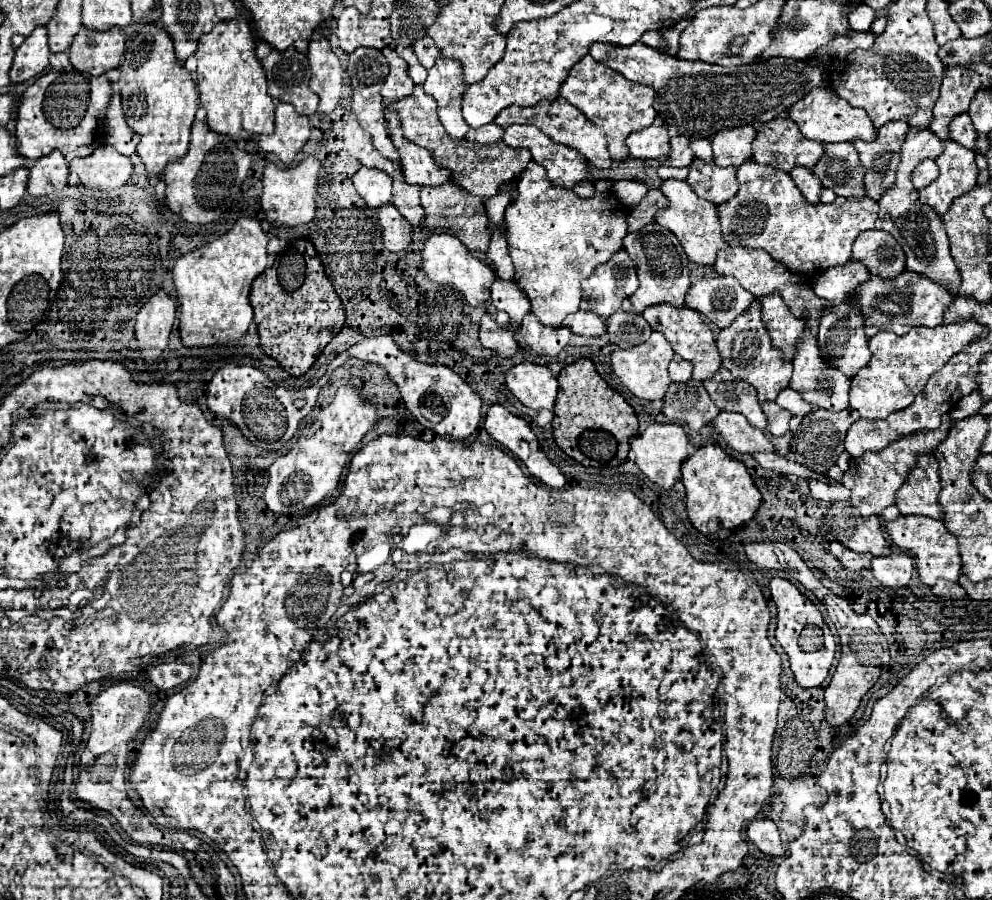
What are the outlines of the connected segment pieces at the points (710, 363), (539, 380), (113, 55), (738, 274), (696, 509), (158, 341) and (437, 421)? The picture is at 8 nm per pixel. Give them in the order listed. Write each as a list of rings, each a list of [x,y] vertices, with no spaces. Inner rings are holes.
[[[653,305],[653,307],[645,309],[645,313],[641,317],[651,325],[653,331],[659,331],[665,335],[665,339],[671,343],[675,353],[679,353],[683,359],[693,363],[693,379],[695,381],[703,383],[717,373],[717,369],[721,367],[721,357],[717,353],[715,339],[713,339],[709,325],[703,321],[703,317],[697,311],[687,309],[687,307],[673,309],[671,305]]]
[[[519,363],[507,373],[509,391],[527,407],[553,409],[557,397],[557,379],[549,371],[549,367],[535,363]]]
[[[81,29],[77,39],[69,47],[71,65],[89,75],[103,75],[109,69],[121,67],[125,53],[125,37],[121,29],[107,29],[105,33],[93,33],[91,29]]]
[[[729,247],[717,253],[717,261],[711,267],[717,275],[729,275],[735,277],[743,289],[747,289],[749,293],[753,293],[755,297],[765,297],[769,293],[779,293],[783,297],[783,301],[787,303],[789,311],[797,317],[807,321],[807,327],[811,329],[811,335],[817,335],[817,327],[819,327],[819,319],[823,317],[823,313],[827,309],[831,309],[831,303],[817,297],[813,291],[813,281],[809,277],[793,277],[793,273],[785,273],[785,269],[779,269],[777,261],[773,261],[767,253],[757,251],[749,251],[749,249],[739,249],[739,247]]]
[[[719,445],[699,447],[685,461],[681,471],[683,471],[683,485],[687,489],[687,513],[689,513],[693,527],[699,533],[709,535],[707,521],[713,515],[717,515],[723,525],[723,533],[719,537],[731,535],[733,531],[745,527],[755,517],[755,513],[761,505],[761,493],[755,487],[751,475],[747,473],[745,465],[741,461],[735,461],[733,457],[729,457]]]
[[[159,291],[137,313],[135,339],[145,363],[155,363],[165,351],[175,321],[175,311],[175,301],[165,291]]]
[[[383,333],[383,335],[371,335],[365,337],[361,343],[353,345],[349,351],[337,355],[329,367],[327,373],[323,375],[327,381],[327,377],[331,377],[331,373],[341,367],[349,357],[357,357],[363,359],[367,363],[375,363],[381,365],[387,375],[391,377],[391,381],[399,387],[401,397],[405,401],[405,407],[413,413],[413,417],[429,431],[437,433],[437,435],[451,435],[453,439],[467,439],[479,425],[481,419],[481,399],[479,395],[449,367],[435,367],[435,365],[425,365],[417,359],[413,359],[413,355],[401,351],[397,347],[397,343],[391,339],[391,333]]]

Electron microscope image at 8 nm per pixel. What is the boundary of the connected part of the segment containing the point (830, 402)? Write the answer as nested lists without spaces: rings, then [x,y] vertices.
[[[805,329],[801,345],[797,345],[797,357],[793,359],[793,377],[789,381],[789,387],[815,407],[829,411],[843,411],[849,407],[851,381],[843,373],[837,373],[837,369],[831,369],[831,365],[825,365],[825,361],[821,361],[817,353],[817,337],[809,337],[809,329]]]

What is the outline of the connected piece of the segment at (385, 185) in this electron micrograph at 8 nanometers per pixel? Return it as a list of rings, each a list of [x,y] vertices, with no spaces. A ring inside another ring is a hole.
[[[361,167],[353,175],[353,185],[371,209],[377,209],[385,203],[392,202],[391,181],[389,181],[389,175],[385,171]]]

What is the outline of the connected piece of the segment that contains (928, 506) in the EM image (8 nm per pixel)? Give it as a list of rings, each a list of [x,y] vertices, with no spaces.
[[[919,455],[917,465],[907,473],[905,483],[897,491],[895,505],[901,515],[925,515],[941,519],[939,497],[939,465],[933,455]]]

